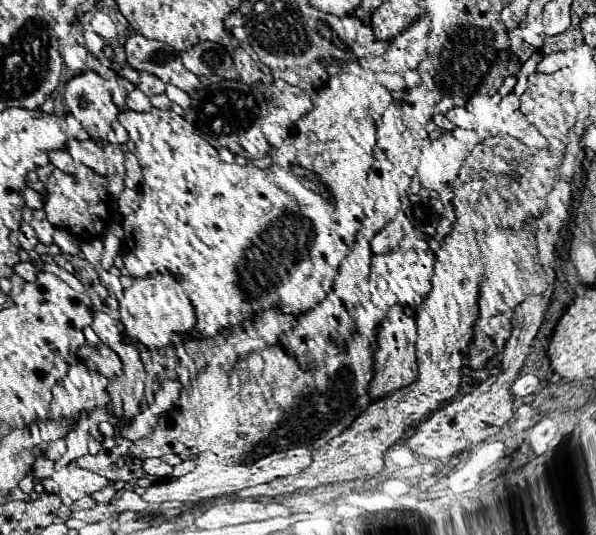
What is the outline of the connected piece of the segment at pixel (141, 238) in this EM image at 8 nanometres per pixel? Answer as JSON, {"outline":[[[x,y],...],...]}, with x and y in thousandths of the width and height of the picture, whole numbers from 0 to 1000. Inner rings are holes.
{"outline":[[[201,207],[198,226],[228,271],[240,327],[232,394],[211,406],[211,465],[205,492],[215,510],[232,521],[279,510],[302,525],[326,574],[329,611],[322,626],[329,634],[352,634],[372,615],[403,607],[409,596],[443,578],[517,585],[530,566],[540,566],[550,544],[557,544],[570,488],[584,477],[607,424],[611,394],[604,383],[594,379],[591,398],[554,398],[520,413],[503,398],[497,368],[463,350],[446,316],[369,301],[366,282],[332,256],[292,207]]]}

